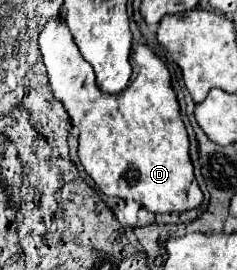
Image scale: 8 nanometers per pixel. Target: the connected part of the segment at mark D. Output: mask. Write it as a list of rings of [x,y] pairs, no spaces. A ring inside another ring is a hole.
[[[61,19],[49,21],[45,29],[39,35],[39,49],[49,73],[49,83],[55,93],[55,97],[65,105],[65,111],[69,113],[73,123],[79,125],[79,159],[85,167],[87,175],[97,183],[101,193],[107,197],[121,197],[121,199],[133,199],[147,211],[155,215],[163,213],[183,213],[199,207],[203,203],[203,193],[195,181],[193,165],[189,159],[189,139],[185,125],[181,121],[179,103],[171,89],[171,77],[167,67],[155,57],[151,49],[145,45],[133,45],[131,49],[131,65],[133,65],[133,77],[125,91],[117,95],[105,95],[99,93],[95,85],[95,73],[91,65],[81,57],[69,29]]]

